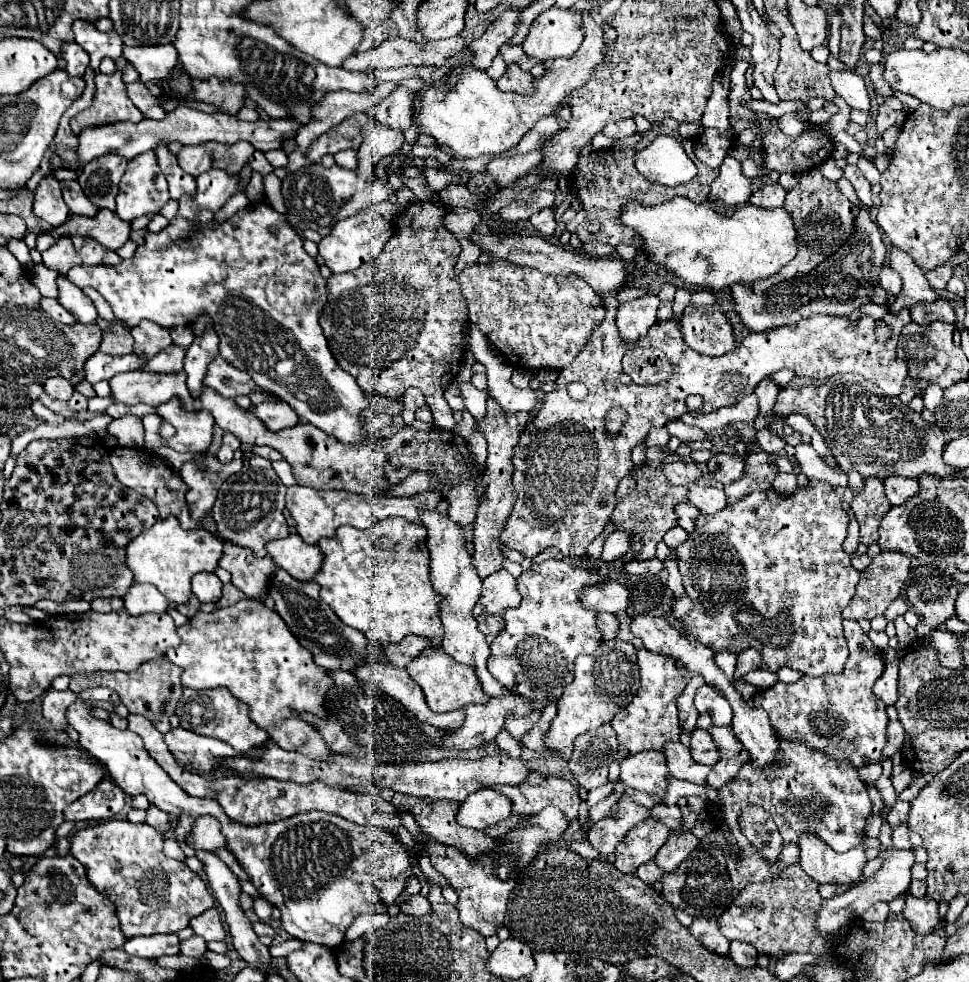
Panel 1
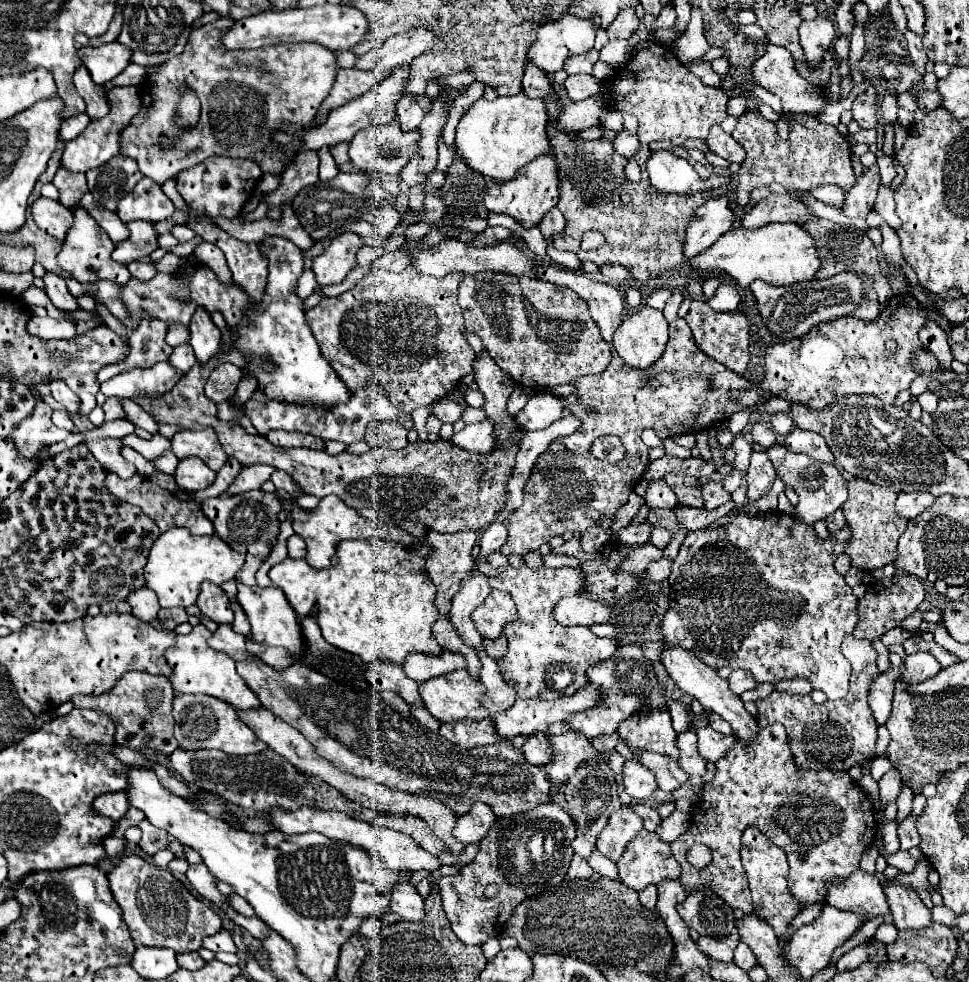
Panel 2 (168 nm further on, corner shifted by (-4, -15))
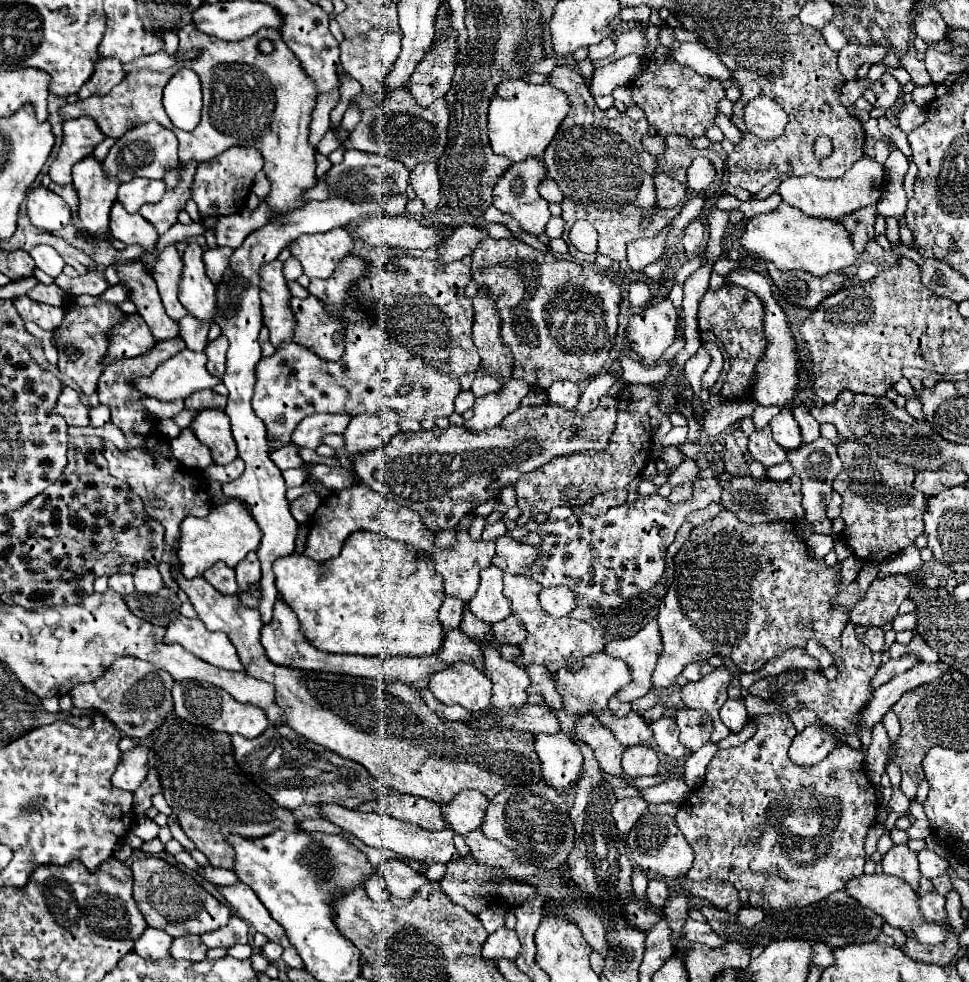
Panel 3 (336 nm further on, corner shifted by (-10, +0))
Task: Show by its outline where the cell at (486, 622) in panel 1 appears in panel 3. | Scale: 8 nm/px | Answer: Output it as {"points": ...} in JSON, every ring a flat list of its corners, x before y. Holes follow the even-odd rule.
{"points":[[509,615,507,619,495,623,493,633,495,633,495,639,499,643,509,643,509,645,519,645,519,641,523,641,523,637,527,635,523,625,519,625,519,619,515,615]]}

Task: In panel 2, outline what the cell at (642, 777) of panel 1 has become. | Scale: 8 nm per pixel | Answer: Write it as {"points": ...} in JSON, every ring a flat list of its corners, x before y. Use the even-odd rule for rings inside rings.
{"points":[[627,760,623,764,623,786,625,786,625,792,637,800,645,800,657,790,653,772,641,766,637,760]]}

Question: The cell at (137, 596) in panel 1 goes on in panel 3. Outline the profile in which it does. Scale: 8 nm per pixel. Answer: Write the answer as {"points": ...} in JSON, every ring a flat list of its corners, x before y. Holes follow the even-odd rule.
{"points":[[143,567,143,569,137,569,133,573,135,577,135,589,139,593,157,593,159,589,163,589,163,579,161,579,161,573,157,567]]}

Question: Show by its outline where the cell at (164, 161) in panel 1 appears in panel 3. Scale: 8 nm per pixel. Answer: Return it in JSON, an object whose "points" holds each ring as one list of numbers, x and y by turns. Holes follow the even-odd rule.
{"points":[[335,197,335,201,307,201,305,207,289,211,283,217,271,219,265,227,253,231,251,235,245,237,243,245,235,249,231,255,231,269,221,279,221,285,217,287,217,299,219,299,219,313,217,313,217,325,221,327,223,335,229,339,229,351,227,351,227,373,223,377,225,387,229,389,229,403,225,413,231,419,231,429,233,437,237,443,239,457,245,461,245,471,239,479,229,481,223,485,223,493,229,497,243,499,255,521,259,523,263,531,261,545,257,549,257,557,261,561,261,619,271,621,273,605,277,599,277,587,275,587,275,573,273,573,273,561,293,553,295,549,295,539,297,539,297,527,299,523,293,519,289,513,289,503,285,499,285,481,281,477,281,471,277,465,269,459,269,445,265,439,265,425,263,421,255,415,251,407,253,399,253,389,257,383,255,367,261,357,261,347,257,341,257,335,263,327,263,313,261,313,261,267,265,263,271,263,277,259,281,249,295,241,303,233,325,233,335,227,347,227,349,221,359,221,363,215,385,215,385,209,377,203,351,203]]}

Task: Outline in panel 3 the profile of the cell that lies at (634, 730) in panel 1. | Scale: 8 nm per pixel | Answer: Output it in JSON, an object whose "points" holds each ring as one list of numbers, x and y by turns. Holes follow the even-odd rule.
{"points":[[659,717,659,719,651,721,649,725,655,733,657,747,665,755,669,755,673,759,679,759,679,757,687,755,687,749,683,749,683,745,679,743,679,727,677,727,673,717]]}

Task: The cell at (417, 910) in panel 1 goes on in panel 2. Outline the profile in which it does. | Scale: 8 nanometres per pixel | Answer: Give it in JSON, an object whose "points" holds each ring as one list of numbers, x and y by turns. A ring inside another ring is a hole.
{"points":[[409,882,397,884,397,888,391,892,389,908,397,912,403,920,423,920,423,898,419,896,417,888]]}

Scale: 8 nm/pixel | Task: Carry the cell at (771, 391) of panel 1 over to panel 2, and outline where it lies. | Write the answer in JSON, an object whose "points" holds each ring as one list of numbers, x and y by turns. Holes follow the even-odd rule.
{"points":[[773,446,771,450,767,450,767,454,773,468,777,470,777,476,797,492,799,504,795,506,795,518,801,520,805,526,813,526,817,520,825,520,847,500,847,480,833,464,813,460,805,454,791,454,785,446]]}

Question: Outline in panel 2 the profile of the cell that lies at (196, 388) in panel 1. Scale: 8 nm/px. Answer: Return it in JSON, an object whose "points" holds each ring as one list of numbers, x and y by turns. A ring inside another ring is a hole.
{"points":[[197,308,193,314,193,320,189,324,189,344,195,350,197,362,205,364,209,358,213,358,221,348,221,332,213,324,211,314,205,312,205,308]]}

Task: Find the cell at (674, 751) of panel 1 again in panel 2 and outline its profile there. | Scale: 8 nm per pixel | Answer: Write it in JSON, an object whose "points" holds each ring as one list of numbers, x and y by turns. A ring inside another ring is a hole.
{"points":[[633,752,633,756,655,774,657,786,663,792,673,792,683,782,687,782,687,774,679,768,675,758,669,758,663,754,653,754,653,752]]}

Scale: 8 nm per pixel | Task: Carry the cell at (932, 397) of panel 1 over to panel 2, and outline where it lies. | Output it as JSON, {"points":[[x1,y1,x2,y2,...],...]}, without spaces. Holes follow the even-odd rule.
{"points":[[929,390,923,392,923,394,919,394,919,396,917,396,917,402,919,402,921,408,923,408,925,412,929,412,929,414,935,412,935,408,937,408,937,396,935,396,933,392,929,392]]}

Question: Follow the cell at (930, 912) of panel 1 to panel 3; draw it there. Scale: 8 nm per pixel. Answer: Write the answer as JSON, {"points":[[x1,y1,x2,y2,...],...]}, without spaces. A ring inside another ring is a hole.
{"points":[[893,845,891,851,887,855,883,855,881,865,887,875,905,879,913,887,913,891,919,889,921,871,919,871,919,863,917,863,917,853,909,851,907,845]]}

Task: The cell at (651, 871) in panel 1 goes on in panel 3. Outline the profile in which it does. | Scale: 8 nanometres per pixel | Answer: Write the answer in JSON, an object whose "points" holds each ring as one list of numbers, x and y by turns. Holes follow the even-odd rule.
{"points":[[651,879,647,887,647,899,655,907,663,907,667,899,667,885,663,879]]}

